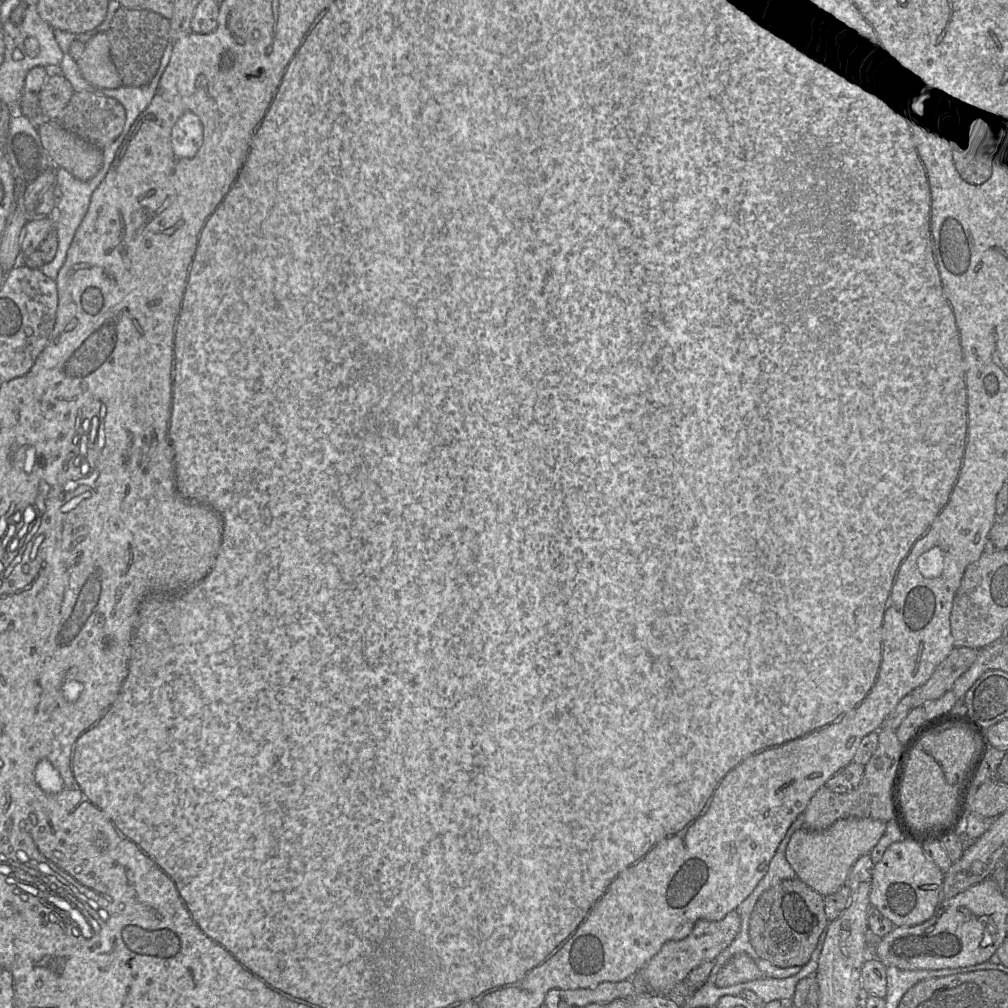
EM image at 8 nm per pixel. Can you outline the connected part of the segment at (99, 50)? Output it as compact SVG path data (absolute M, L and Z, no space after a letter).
M106 32L98 33L85 43L85 50L76 63L83 78L95 88L115 89L122 86L122 80L111 58Z

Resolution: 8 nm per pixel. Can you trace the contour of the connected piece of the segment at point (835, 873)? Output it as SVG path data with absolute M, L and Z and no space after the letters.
M845 818L821 831L799 829L793 833L786 848L786 859L797 874L797 878L823 897L837 892L846 884L854 863L863 855L870 854L886 830L886 823L871 818Z

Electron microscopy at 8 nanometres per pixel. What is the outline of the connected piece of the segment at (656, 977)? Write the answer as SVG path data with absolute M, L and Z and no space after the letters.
M736 909L730 911L720 921L698 920L686 938L667 941L637 973L647 984L649 992L667 995L684 985L683 982L692 969L704 962L714 961L735 939L740 926L741 919Z

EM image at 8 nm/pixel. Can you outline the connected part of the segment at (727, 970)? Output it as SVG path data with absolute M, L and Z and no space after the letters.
M739 953L734 955L718 972L714 984L719 988L723 988L764 977L749 955Z

